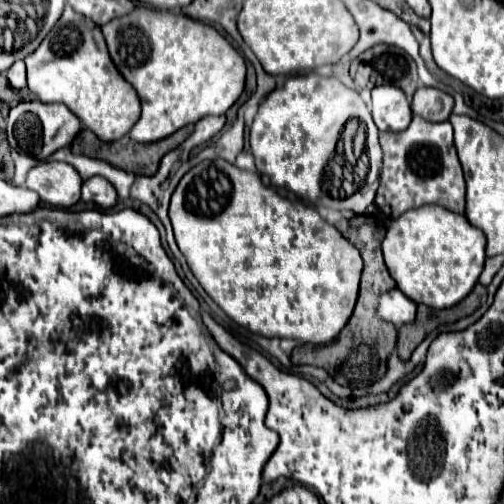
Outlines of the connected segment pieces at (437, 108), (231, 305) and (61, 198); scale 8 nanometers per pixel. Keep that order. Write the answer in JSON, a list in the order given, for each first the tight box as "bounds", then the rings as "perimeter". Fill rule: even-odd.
[{"bounds":[411,87,453,123],"perimeter":[[[419,87],[411,101],[413,115],[421,115],[431,123],[441,123],[449,119],[451,109],[453,109],[453,97],[435,87]]]},{"bounds":[169,159,363,345],"perimeter":[[[223,159],[201,161],[179,181],[171,197],[169,217],[189,269],[205,293],[237,325],[263,337],[323,345],[333,341],[349,321],[363,267],[359,249],[341,237],[313,207],[291,203],[265,187],[259,173],[243,171]]]},{"bounds":[25,161,83,207],"perimeter":[[[61,161],[39,163],[27,173],[25,187],[35,191],[41,203],[53,207],[71,207],[79,201],[83,179],[79,173]]]}]

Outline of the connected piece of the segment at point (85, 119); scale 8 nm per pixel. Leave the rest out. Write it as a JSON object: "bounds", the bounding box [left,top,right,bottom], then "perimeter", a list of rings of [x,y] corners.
{"bounds":[25,5,141,141],"perimeter":[[[69,5],[45,37],[45,41],[25,57],[29,91],[43,103],[63,103],[101,141],[121,139],[137,123],[141,105],[135,89],[117,73],[109,59],[101,31],[93,21],[75,13]]]}

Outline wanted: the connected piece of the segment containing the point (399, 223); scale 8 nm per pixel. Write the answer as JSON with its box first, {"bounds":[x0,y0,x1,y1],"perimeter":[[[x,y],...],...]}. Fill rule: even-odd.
{"bounds":[381,205,485,309],"perimeter":[[[423,205],[391,221],[381,249],[397,287],[411,301],[431,309],[449,309],[461,303],[485,265],[485,235],[473,229],[465,215],[449,213],[439,205]]]}

